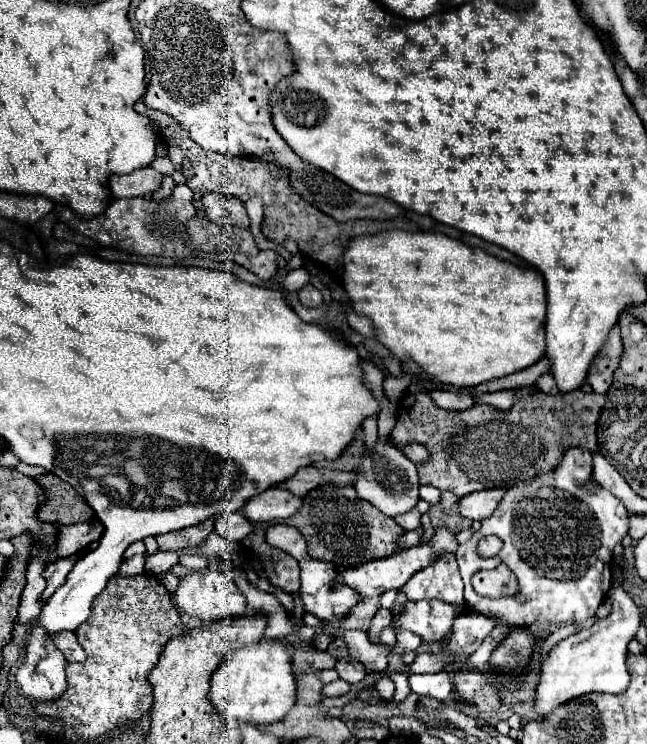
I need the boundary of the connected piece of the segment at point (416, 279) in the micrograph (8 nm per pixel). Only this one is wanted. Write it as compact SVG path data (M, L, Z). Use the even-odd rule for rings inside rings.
M387 230L375 236L359 236L351 240L347 252L345 252L345 292L351 296L351 304L357 314L367 316L375 324L375 334L381 344L385 344L397 360L413 358L427 374L435 376L437 380L453 386L467 386L475 388L483 382L505 378L509 374L515 374L519 370L525 370L539 362L545 356L545 308L547 308L547 294L545 294L545 280L535 268L517 266L509 260L501 260L497 256L491 256L483 252L481 248L469 248L467 244L453 240L439 232L405 232L405 230Z

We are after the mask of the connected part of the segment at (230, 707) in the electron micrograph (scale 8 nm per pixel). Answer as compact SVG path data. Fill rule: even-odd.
M277 640L249 644L233 652L211 676L209 700L231 724L265 726L281 722L297 702L297 686L291 670L291 656Z

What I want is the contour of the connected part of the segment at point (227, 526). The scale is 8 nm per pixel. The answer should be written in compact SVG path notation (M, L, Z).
M241 512L223 514L215 522L215 532L219 536L223 536L225 540L229 540L229 542L243 540L253 528L255 528L255 524L249 518L245 518Z

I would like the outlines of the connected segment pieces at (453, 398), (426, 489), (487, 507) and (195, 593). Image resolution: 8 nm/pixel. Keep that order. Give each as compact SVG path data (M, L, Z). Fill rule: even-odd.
M433 390L429 392L433 402L439 408L445 410L467 410L473 406L473 398L467 394L457 394L457 392L447 392L447 390Z
M421 485L419 488L420 498L424 499L429 503L437 503L440 500L440 490L430 486L430 485Z
M495 488L495 490L481 490L481 492L475 492L475 494L463 496L457 504L459 514L465 516L465 518L481 522L481 520L489 518L495 512L503 494L505 494L505 490Z
M199 570L191 576L183 576L177 592L175 592L175 606L183 610L185 614L201 620L201 622L213 622L213 620L235 620L241 616L247 616L247 602L245 596L235 586L233 578L227 576L221 570Z

